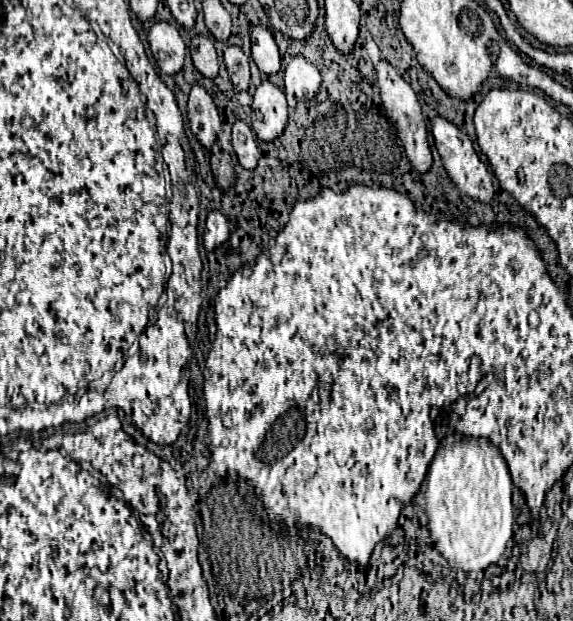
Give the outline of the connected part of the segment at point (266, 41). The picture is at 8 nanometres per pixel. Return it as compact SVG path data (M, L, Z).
M256 24L250 32L252 40L252 60L264 74L276 74L280 70L280 54L274 42L272 30Z

